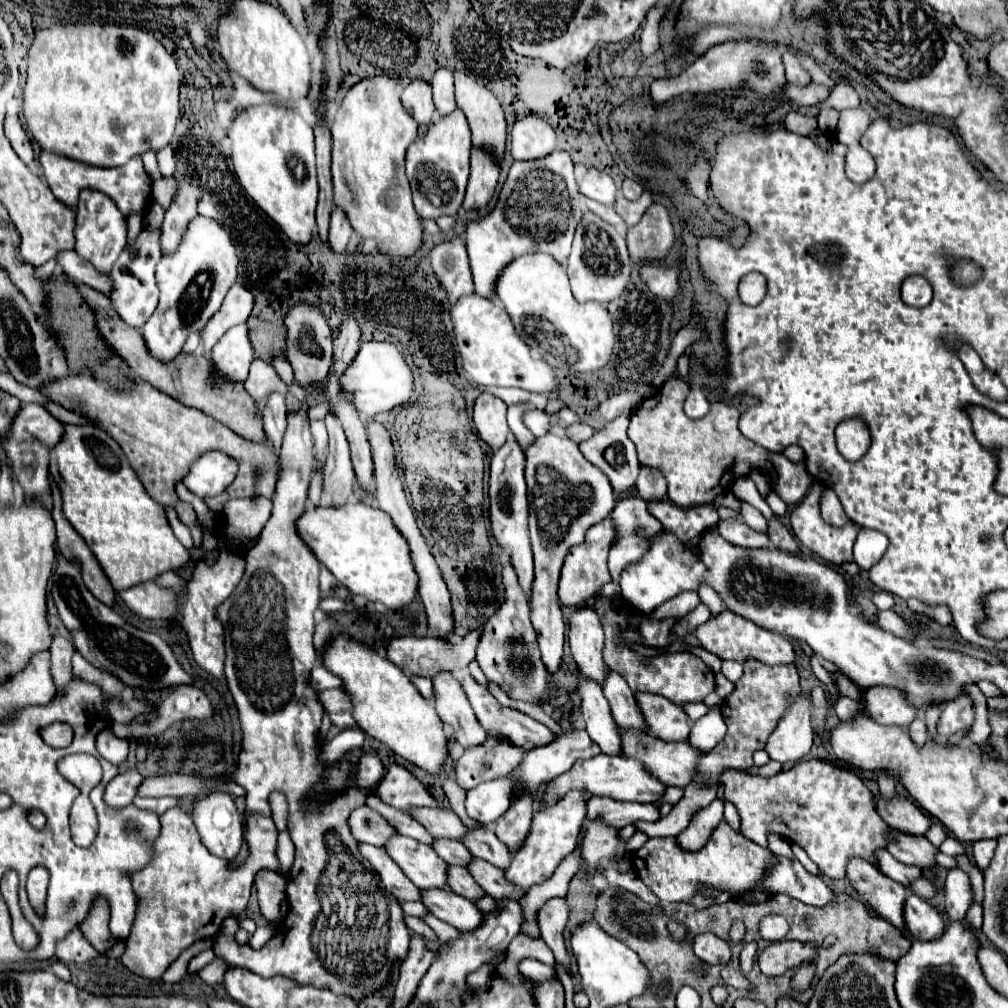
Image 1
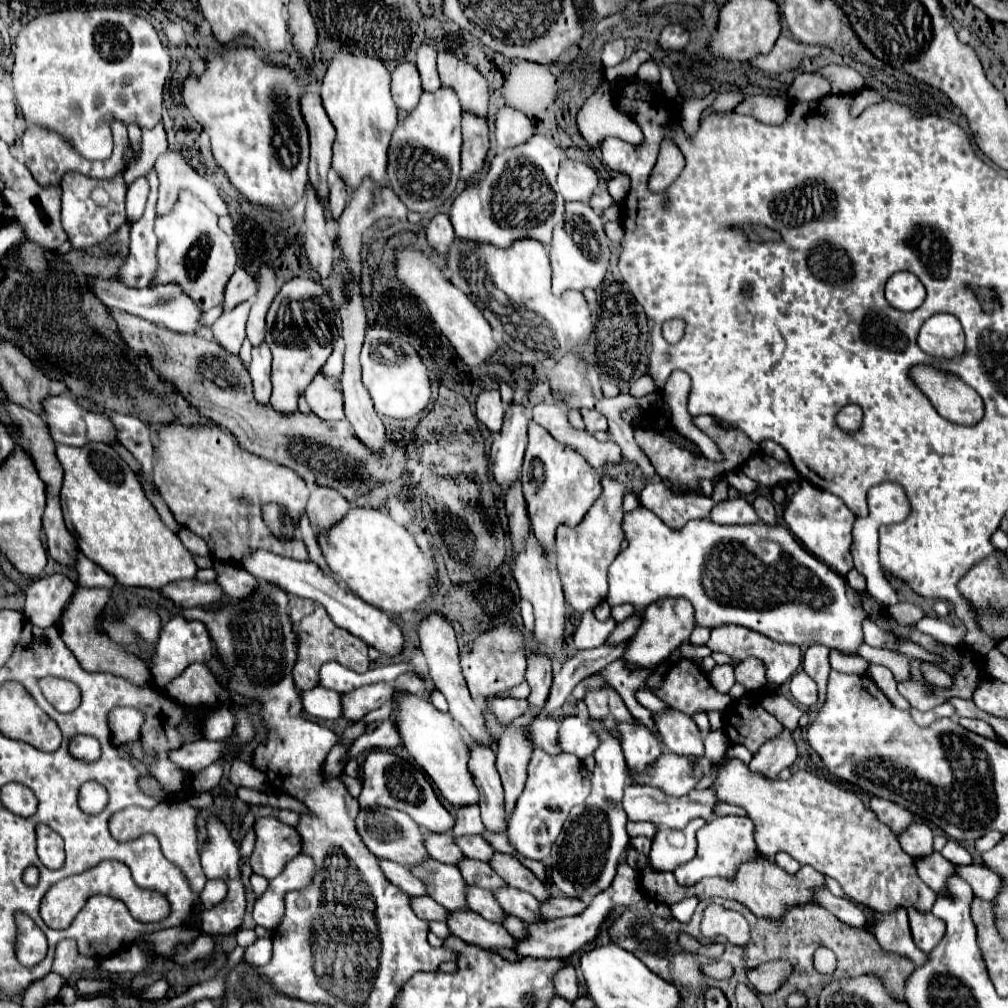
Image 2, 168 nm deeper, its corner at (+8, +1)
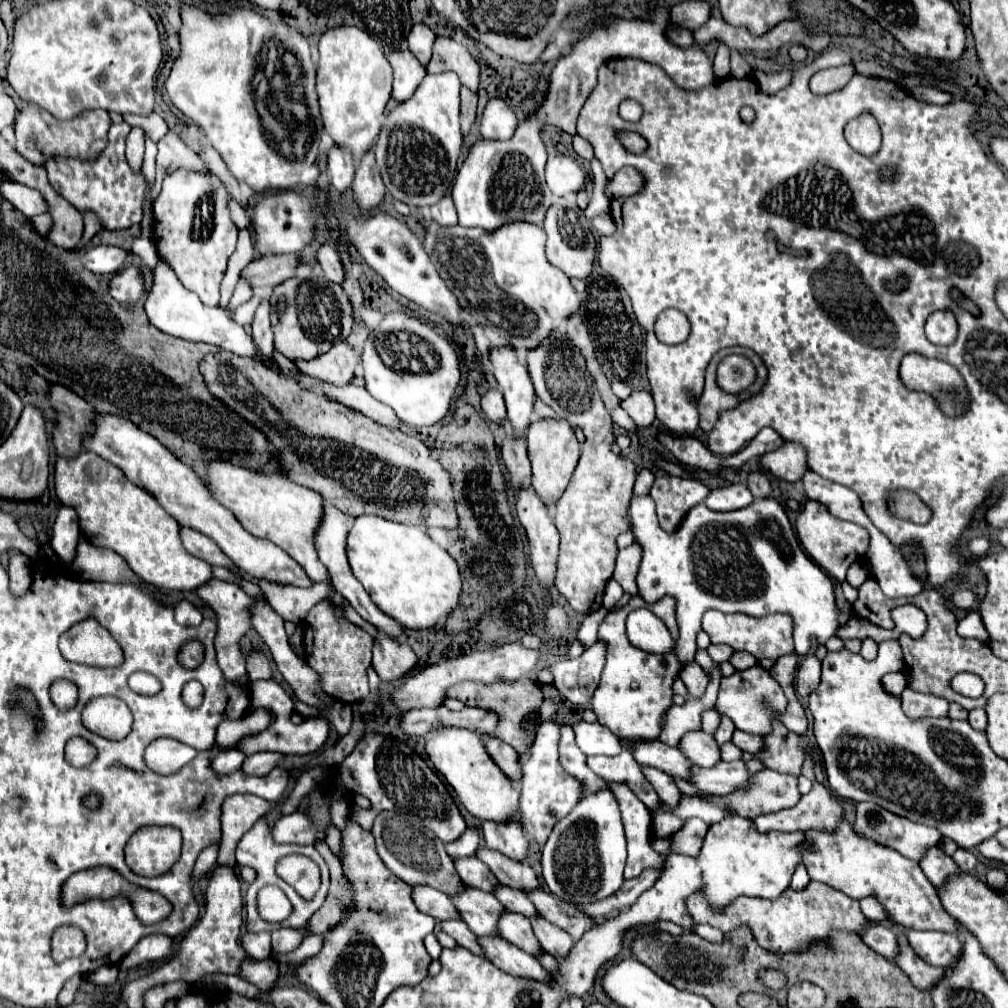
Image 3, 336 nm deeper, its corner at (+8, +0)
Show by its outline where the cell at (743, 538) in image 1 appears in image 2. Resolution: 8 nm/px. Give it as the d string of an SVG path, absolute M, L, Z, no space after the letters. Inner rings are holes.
M735 496L725 502L715 504L709 518L717 524L737 524L737 522L751 524L751 522L759 520L753 506L745 500L745 496Z

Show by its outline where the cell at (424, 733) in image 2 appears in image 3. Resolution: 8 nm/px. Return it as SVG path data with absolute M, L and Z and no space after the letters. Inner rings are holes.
M435 727L431 729L431 735L425 743L425 753L431 765L447 779L447 783L457 793L457 799L473 817L493 821L517 817L519 793L513 789L511 781L501 773L501 769L491 761L477 733L461 727Z

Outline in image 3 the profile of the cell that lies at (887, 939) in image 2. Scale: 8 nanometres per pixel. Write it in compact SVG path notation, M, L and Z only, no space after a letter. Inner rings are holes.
M899 935L899 957L895 957L895 965L903 969L903 973L913 981L919 989L929 989L937 979L943 977L943 969L927 965L909 945L905 935Z

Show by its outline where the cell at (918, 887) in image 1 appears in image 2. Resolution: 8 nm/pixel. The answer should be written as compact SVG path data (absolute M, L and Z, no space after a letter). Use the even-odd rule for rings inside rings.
M727 760L727 764L721 766L713 788L717 790L717 798L721 802L737 804L749 812L749 818L755 824L757 848L765 856L773 858L777 852L787 852L799 864L809 864L817 872L835 878L849 898L875 912L887 914L897 908L915 908L919 912L931 912L937 900L935 892L931 892L919 880L911 856L901 850L899 840L893 836L893 832L885 824L881 824L869 808L863 806L861 798L855 792L845 790L831 780L817 778L815 774L805 770L793 774L791 780L767 780L759 774L753 774L741 760Z

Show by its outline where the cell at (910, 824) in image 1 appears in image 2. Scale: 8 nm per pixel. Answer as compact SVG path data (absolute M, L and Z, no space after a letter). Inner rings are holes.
M913 822L903 836L899 836L901 848L911 858L925 858L933 850L933 832L923 822Z

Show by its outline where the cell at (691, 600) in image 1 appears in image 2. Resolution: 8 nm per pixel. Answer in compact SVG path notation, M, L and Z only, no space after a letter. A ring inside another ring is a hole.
M631 616L631 618L627 618L627 620L623 620L623 622L619 622L617 626L615 626L615 630L609 634L609 638L607 638L607 644L621 644L621 642L625 642L631 634L635 634L635 618Z

